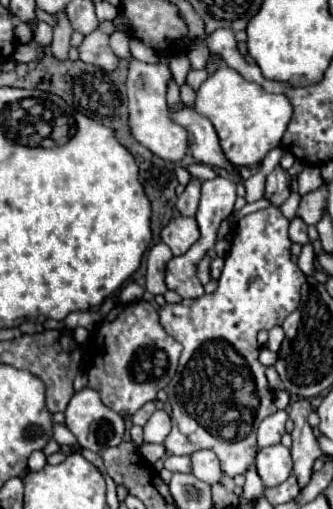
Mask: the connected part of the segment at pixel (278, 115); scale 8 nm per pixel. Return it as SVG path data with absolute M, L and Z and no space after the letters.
M226 65L208 75L208 79L200 85L196 91L194 109L210 119L220 137L220 147L226 161L236 167L258 165L270 149L280 145L280 139L292 117L290 101L284 95L266 93L260 85L246 81Z

